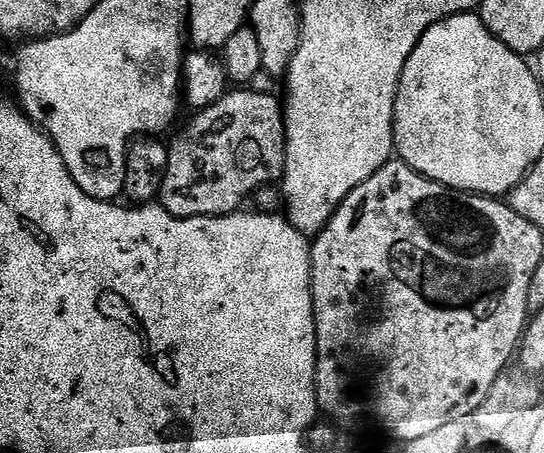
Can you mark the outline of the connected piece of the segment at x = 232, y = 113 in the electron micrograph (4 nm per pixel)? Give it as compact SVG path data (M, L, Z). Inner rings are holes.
M256 88L229 89L218 104L195 111L193 118L175 131L176 139L171 139L168 148L166 176L158 199L159 205L175 218L221 218L223 214L235 214L263 182L283 179L288 147L284 107L274 95L259 94L252 89Z

